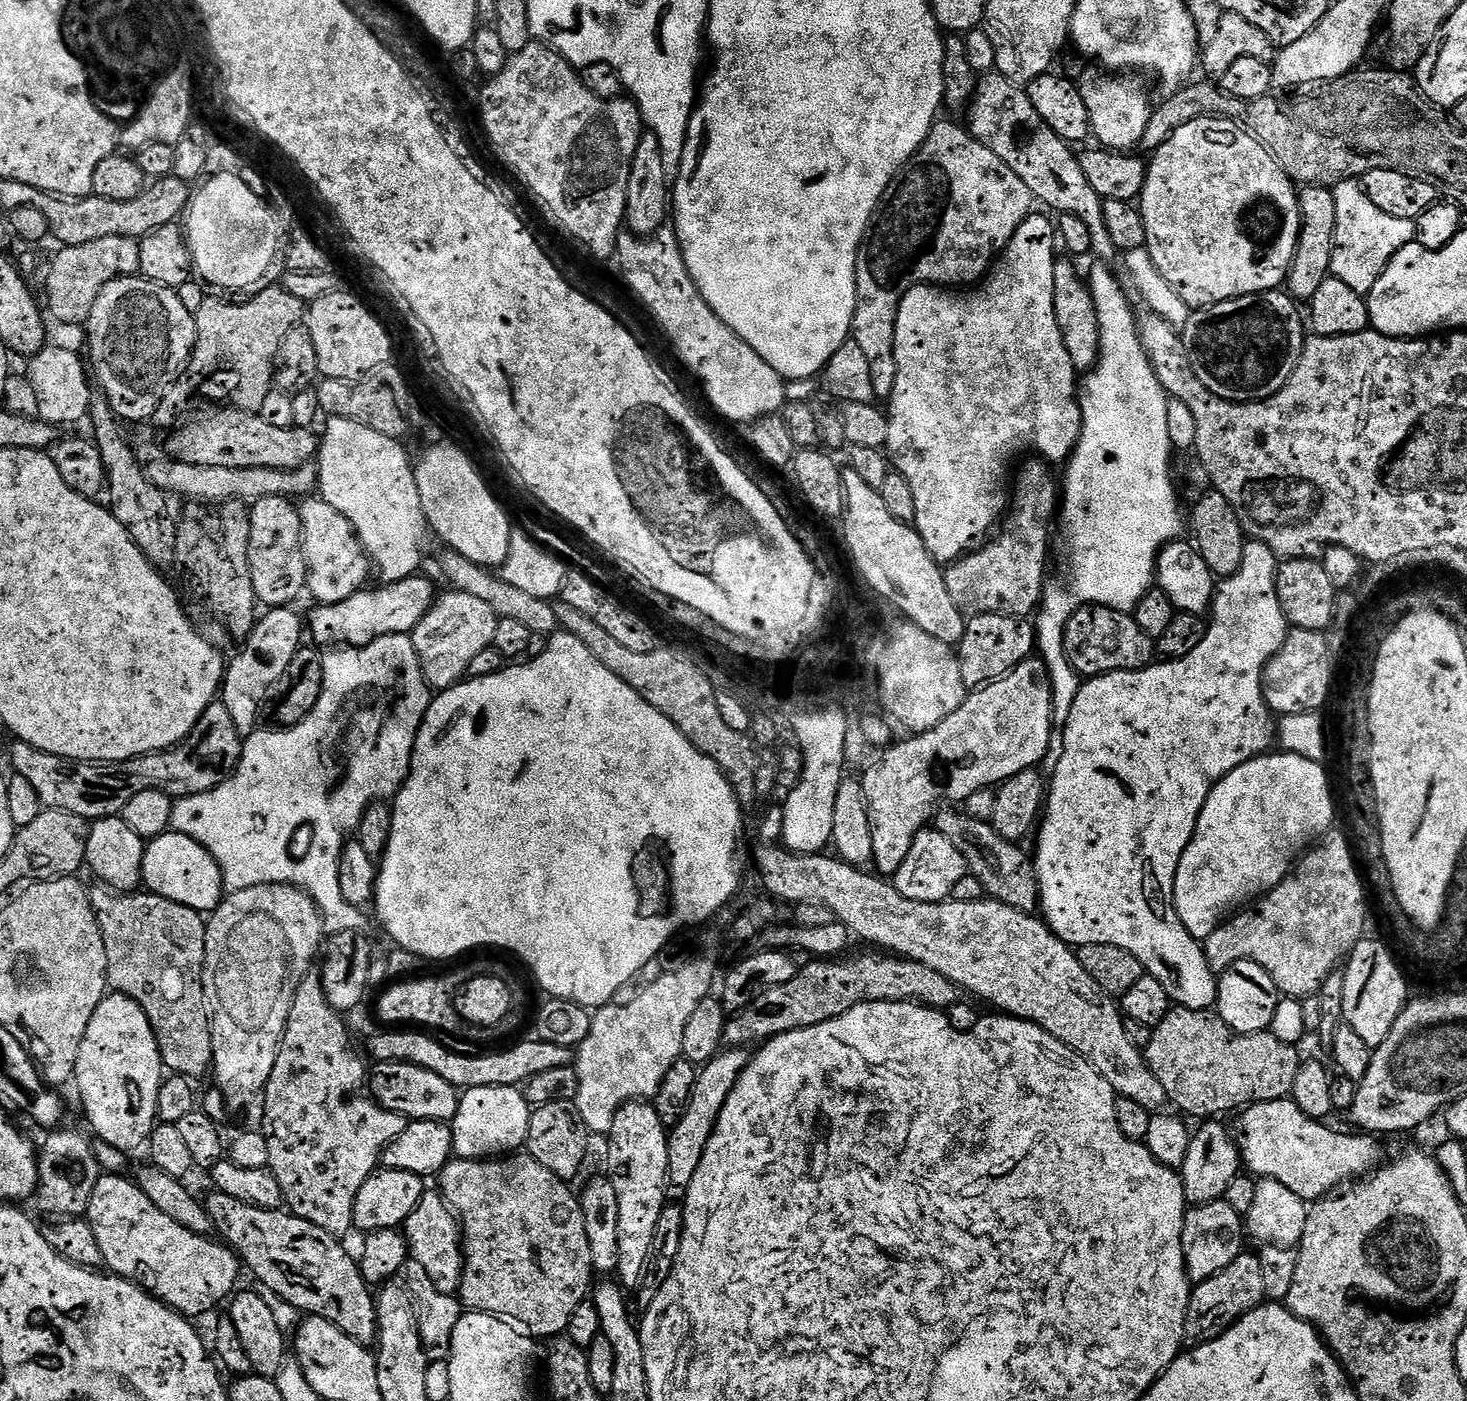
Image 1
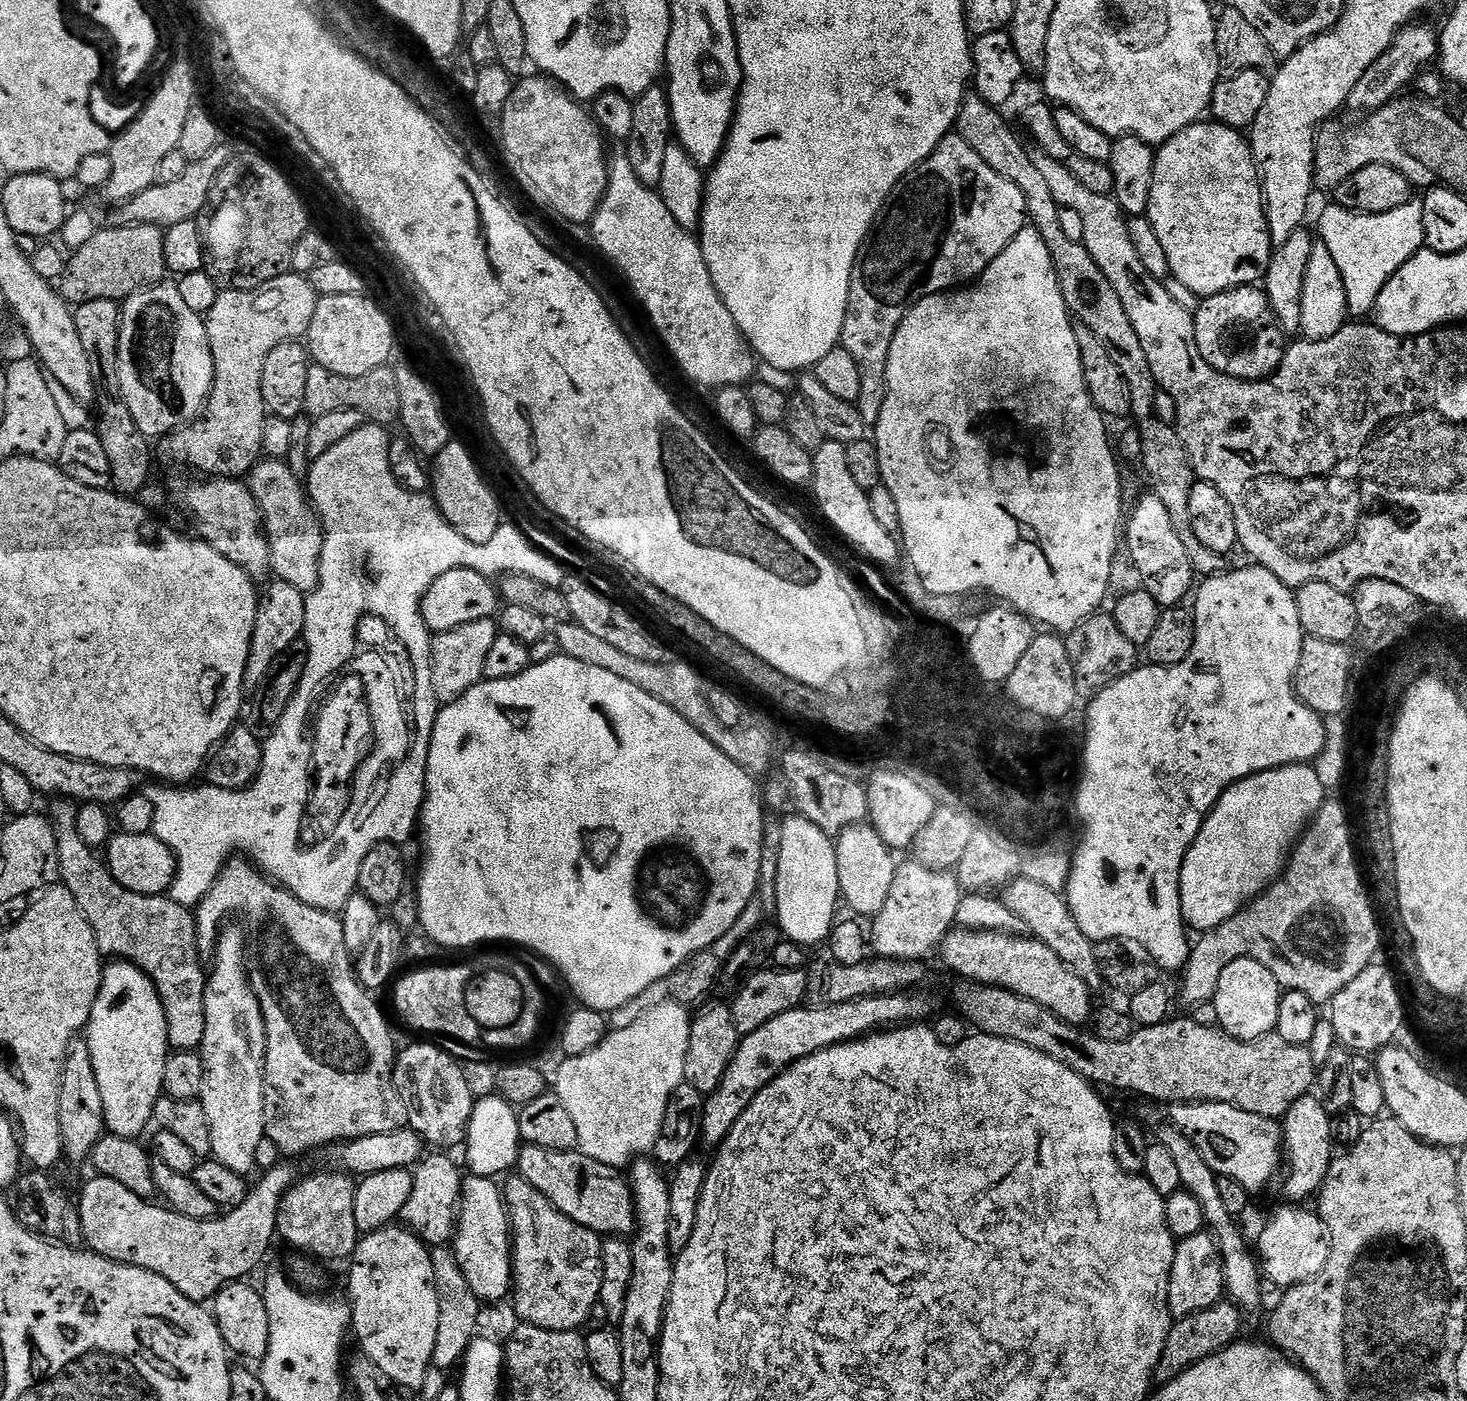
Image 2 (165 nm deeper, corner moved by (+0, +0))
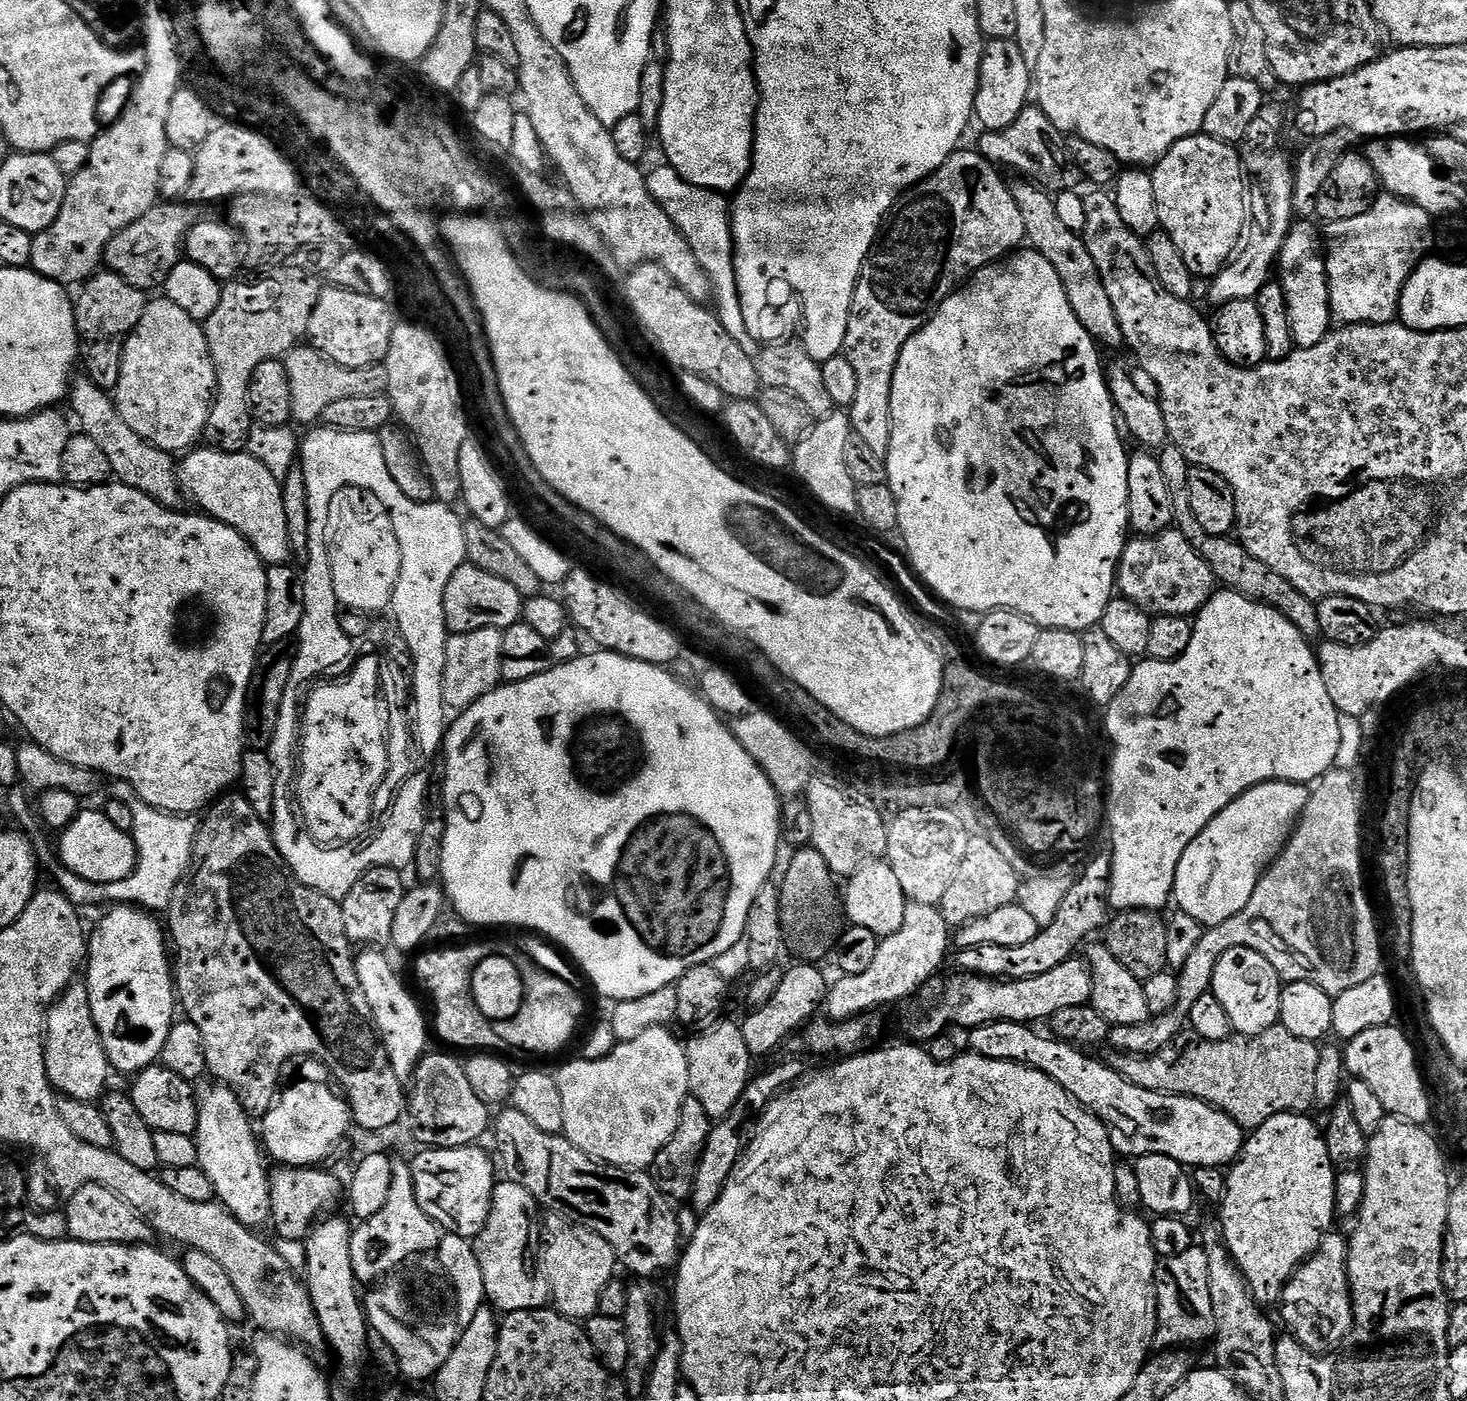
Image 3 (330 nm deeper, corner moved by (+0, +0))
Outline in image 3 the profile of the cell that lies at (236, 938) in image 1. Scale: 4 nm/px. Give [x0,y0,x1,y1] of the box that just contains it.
[194,1086,272,1230]

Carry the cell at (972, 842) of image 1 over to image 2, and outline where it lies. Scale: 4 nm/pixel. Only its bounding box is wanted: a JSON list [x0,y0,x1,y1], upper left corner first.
[1003,878,1104,990]

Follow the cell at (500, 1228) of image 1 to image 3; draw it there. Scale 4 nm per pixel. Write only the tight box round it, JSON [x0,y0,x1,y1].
[544,1214,618,1322]

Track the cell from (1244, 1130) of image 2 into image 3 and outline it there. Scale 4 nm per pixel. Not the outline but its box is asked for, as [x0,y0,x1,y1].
[967,1022,1246,1169]

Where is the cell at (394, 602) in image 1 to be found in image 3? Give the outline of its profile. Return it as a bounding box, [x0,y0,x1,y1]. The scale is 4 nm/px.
[444,563,525,633]

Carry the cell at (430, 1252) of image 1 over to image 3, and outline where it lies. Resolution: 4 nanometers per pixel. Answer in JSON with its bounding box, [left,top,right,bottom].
[474,1178,552,1313]

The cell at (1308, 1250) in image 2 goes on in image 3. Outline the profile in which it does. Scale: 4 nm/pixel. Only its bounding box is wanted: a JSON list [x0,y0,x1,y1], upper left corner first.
[1278,1231,1354,1354]

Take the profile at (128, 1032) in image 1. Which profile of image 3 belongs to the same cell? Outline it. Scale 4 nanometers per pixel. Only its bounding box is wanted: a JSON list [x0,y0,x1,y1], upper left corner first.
[86,906,178,1074]

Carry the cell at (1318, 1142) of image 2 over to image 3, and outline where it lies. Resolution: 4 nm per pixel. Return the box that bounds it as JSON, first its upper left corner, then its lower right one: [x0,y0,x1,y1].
[1218,1112,1338,1306]

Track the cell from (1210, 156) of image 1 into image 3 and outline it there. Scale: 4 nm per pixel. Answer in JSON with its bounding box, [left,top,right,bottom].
[1151,134,1246,278]

